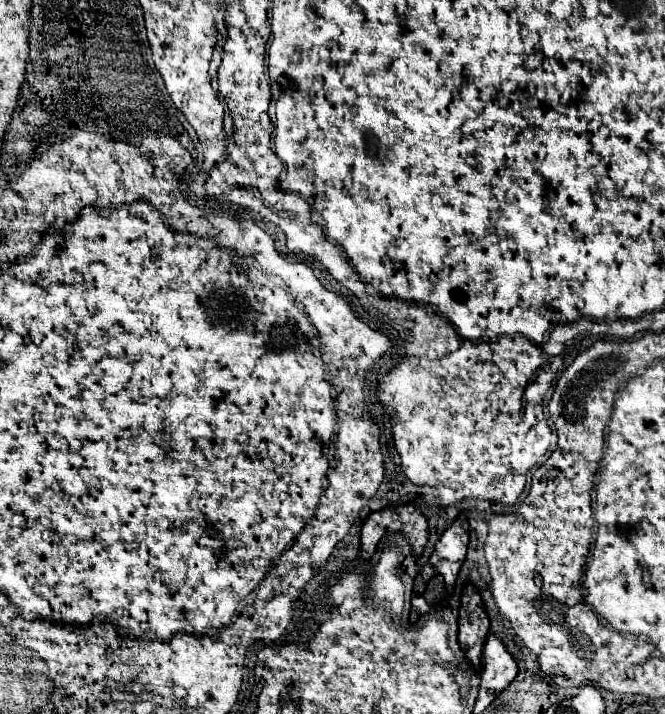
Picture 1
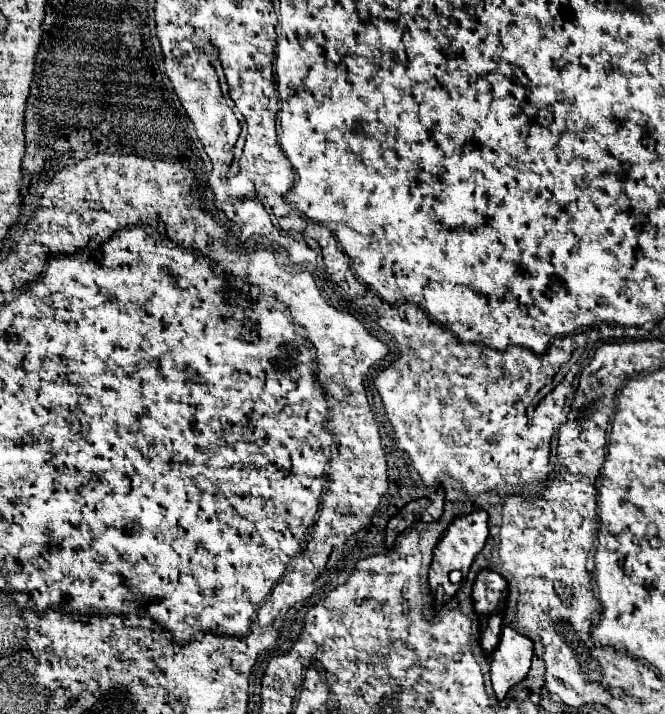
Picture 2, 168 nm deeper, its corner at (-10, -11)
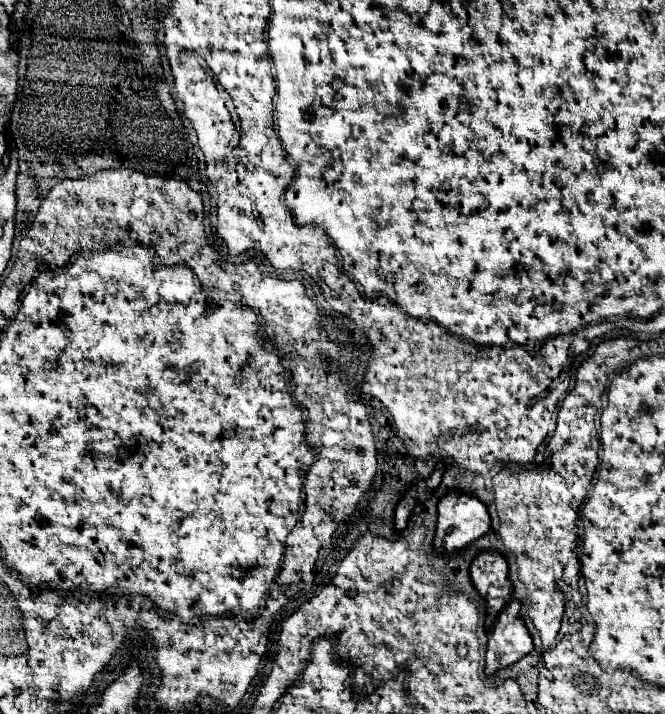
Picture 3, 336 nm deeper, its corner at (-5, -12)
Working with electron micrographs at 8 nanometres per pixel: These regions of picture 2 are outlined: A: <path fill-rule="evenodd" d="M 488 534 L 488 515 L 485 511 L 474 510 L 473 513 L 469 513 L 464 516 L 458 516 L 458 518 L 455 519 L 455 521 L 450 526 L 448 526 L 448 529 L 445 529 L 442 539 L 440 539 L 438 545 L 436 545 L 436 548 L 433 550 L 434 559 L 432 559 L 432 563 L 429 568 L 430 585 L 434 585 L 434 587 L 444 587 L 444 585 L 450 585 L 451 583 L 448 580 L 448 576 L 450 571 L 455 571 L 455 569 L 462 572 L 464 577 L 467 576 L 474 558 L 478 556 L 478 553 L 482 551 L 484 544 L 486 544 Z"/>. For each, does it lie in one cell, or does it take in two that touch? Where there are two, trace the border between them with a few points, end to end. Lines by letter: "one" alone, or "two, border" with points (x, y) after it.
A: one

